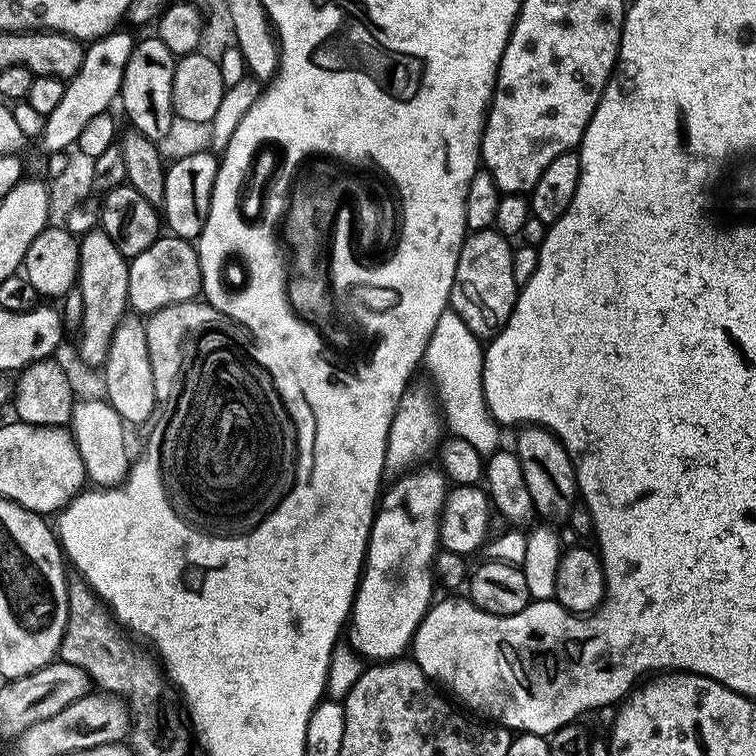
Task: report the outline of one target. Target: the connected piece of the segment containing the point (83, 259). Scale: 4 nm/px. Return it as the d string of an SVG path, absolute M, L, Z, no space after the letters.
M96 226L96 229L93 232L88 232L83 237L82 235L79 237L78 243L80 246L80 270L78 273L78 287L81 290L82 294L82 306L84 309L82 310L81 320L78 323L78 329L80 329L80 342L78 341L78 349L79 355L82 363L86 364L89 368L99 369L104 365L108 358L108 351L110 350L110 344L112 339L114 338L114 330L120 324L121 320L124 319L126 313L129 311L130 305L128 303L128 260L124 258L122 253L119 252L118 246L111 240L110 234L104 232L104 229L100 226Z

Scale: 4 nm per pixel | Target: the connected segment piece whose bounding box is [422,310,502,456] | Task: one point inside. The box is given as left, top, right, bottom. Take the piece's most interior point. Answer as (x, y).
(454, 358)

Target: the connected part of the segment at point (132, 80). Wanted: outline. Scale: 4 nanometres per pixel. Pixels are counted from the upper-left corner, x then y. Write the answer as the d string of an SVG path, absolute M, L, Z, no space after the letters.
M149 38L135 45L130 54L130 62L126 62L124 77L120 83L119 103L124 103L124 112L128 115L131 127L141 132L146 138L160 141L170 130L174 113L172 108L172 87L177 57L162 41Z

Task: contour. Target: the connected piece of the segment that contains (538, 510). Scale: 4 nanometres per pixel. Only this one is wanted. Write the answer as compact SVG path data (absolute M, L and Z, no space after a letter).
M528 426L521 432L524 433L517 438L514 451L520 460L522 474L526 478L526 490L530 490L535 515L545 516L543 519L548 522L567 521L578 504L576 468L572 465L571 456L560 439L547 428Z

